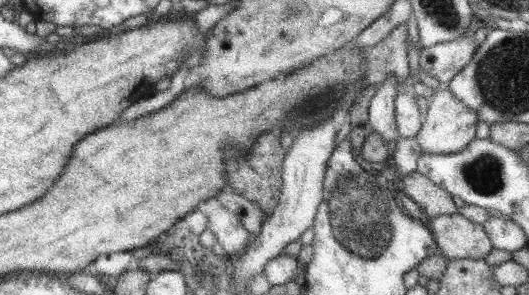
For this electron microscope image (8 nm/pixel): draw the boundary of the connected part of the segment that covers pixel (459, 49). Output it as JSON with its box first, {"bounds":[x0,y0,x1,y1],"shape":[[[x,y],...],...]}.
{"bounds":[418,32,478,85],"shape":[[[473,32],[461,38],[421,48],[418,65],[421,70],[445,85],[471,59],[478,45],[473,44]]]}

